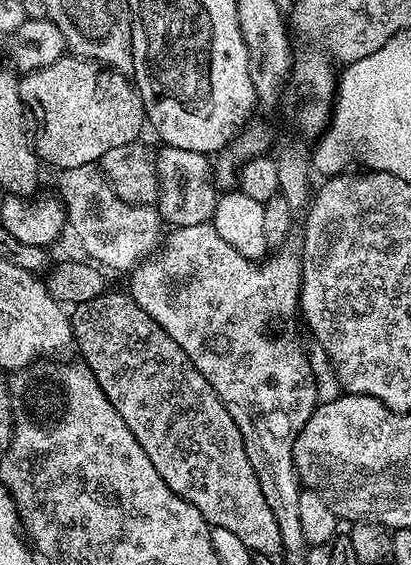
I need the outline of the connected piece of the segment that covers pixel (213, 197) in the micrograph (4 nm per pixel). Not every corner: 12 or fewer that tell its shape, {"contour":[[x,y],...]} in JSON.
{"contour":[[164,146],[156,209],[172,228],[209,223],[220,195],[211,159]]}

